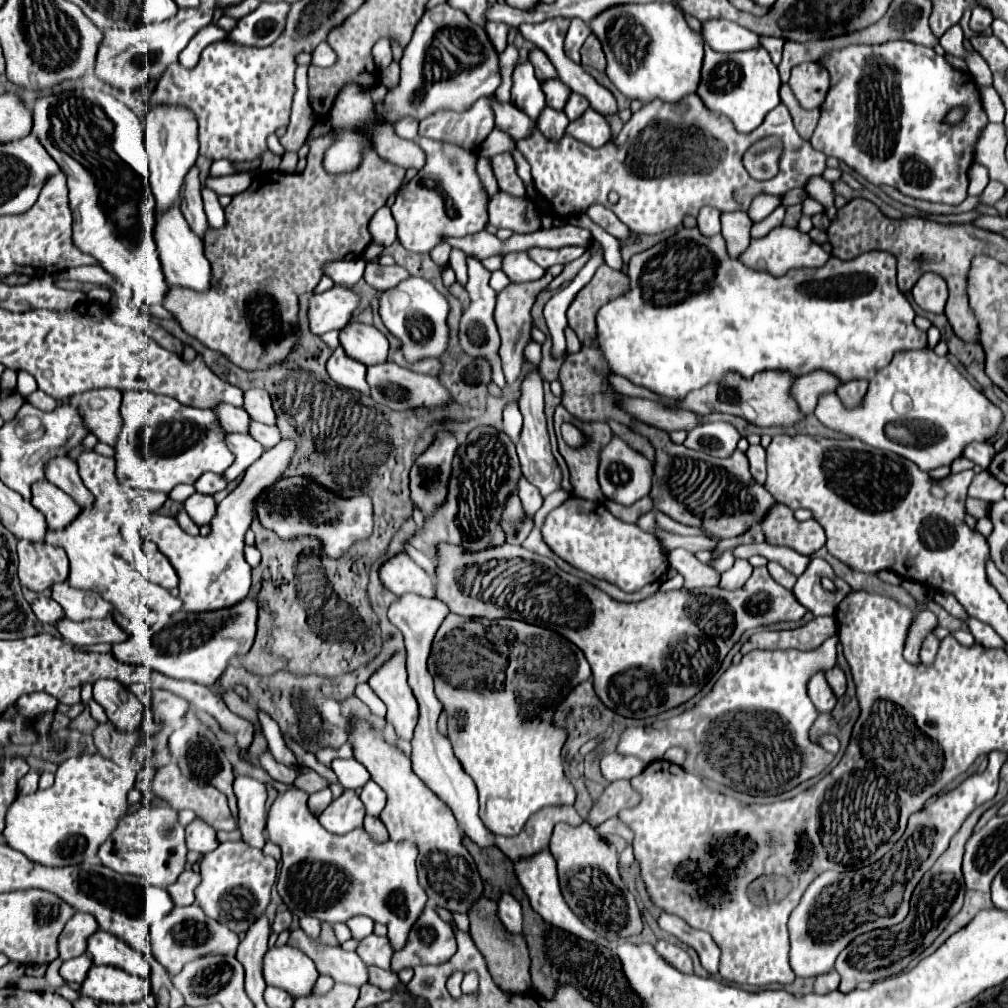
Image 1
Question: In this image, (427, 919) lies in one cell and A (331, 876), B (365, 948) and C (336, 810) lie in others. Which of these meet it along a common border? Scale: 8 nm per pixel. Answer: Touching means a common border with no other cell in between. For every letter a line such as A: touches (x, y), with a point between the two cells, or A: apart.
A: touches (411, 926)
B: touches (391, 960)
C: apart

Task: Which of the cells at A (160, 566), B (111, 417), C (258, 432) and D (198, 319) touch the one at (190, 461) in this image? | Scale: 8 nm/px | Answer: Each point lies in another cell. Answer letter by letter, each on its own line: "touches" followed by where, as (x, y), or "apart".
A: apart
B: touches (121, 416)
C: apart
D: apart

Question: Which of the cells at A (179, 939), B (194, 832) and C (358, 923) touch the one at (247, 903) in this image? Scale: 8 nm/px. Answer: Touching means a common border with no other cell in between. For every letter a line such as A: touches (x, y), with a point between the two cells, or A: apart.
A: touches (215, 919)
B: touches (211, 850)
C: apart

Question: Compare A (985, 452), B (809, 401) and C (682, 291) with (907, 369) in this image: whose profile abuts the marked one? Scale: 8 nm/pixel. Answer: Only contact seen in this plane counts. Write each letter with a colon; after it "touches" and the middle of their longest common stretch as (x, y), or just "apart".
A: touches (972, 441)
B: touches (820, 398)
C: touches (893, 358)

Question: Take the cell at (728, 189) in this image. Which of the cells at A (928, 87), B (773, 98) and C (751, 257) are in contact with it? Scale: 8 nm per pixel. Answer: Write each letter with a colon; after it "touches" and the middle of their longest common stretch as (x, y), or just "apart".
A: touches (818, 149)
B: touches (730, 119)
C: apart

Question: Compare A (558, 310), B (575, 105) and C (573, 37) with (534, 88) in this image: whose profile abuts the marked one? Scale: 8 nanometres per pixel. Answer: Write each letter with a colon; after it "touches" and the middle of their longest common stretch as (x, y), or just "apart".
A: apart
B: apart
C: apart

